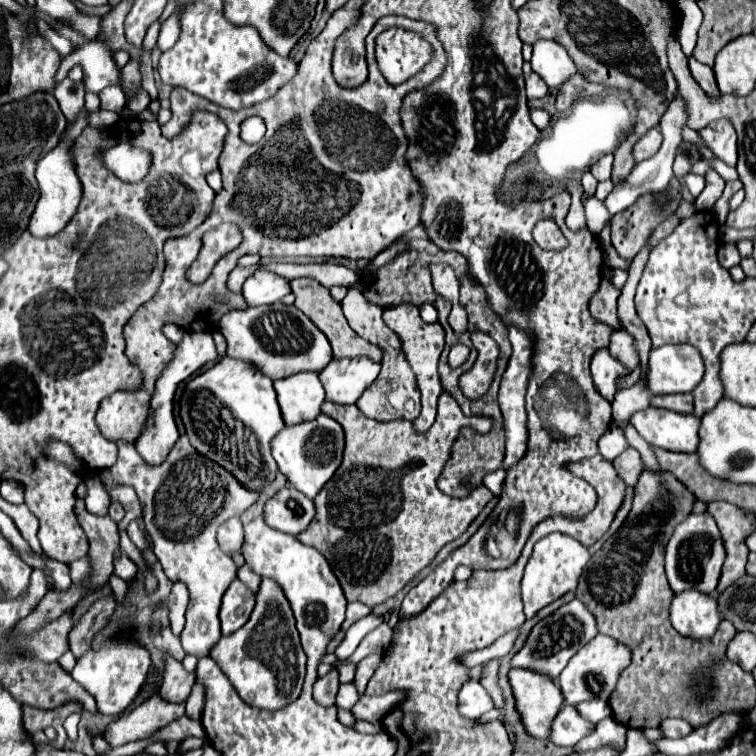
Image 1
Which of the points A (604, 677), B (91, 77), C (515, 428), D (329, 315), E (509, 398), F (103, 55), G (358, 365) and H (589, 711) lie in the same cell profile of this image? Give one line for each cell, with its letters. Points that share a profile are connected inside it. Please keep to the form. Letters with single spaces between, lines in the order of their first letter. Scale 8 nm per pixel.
A
B F
C E
D
G
H

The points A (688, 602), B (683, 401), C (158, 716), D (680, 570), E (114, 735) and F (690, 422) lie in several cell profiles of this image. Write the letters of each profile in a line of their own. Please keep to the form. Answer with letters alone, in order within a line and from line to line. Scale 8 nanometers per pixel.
A
B
C E
D
F

